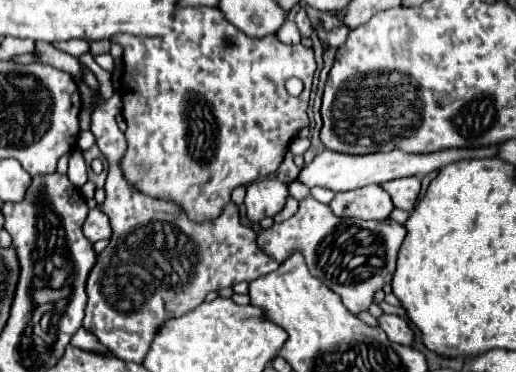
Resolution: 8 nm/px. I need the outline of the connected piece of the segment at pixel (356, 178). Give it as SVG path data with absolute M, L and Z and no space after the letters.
M482 146L482 148L454 148L454 150L438 150L430 154L408 154L402 150L390 150L390 152L376 152L376 154L364 154L364 156L354 156L354 154L342 154L342 152L332 152L324 150L318 154L308 166L300 170L300 180L312 188L312 186L324 186L330 188L332 192L346 192L346 190L356 190L368 184L384 184L388 180L396 178L408 178L408 176L426 176L434 170L442 170L446 164L462 158L492 158L498 154L498 146Z

